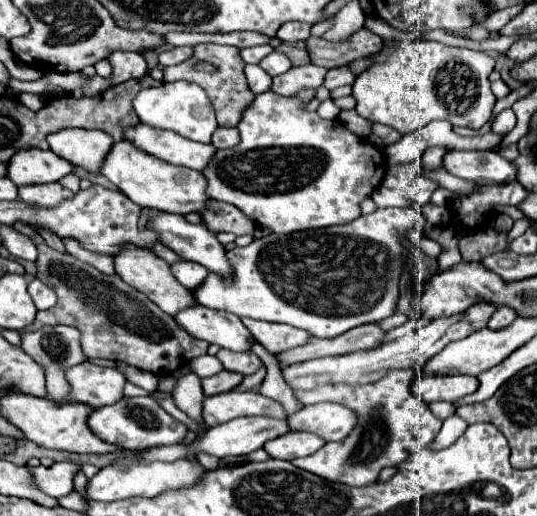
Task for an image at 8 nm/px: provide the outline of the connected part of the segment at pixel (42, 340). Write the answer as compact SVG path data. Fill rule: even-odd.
M57 325L57 327L43 327L35 333L27 333L21 337L21 347L27 355L31 355L35 359L35 363L39 363L45 371L45 389L47 389L47 397L53 399L55 403L67 401L71 395L71 385L67 385L65 379L65 369L69 369L71 365L78 365L87 361L85 353L81 351L79 345L79 331L75 331L73 327L65 327L65 325Z

